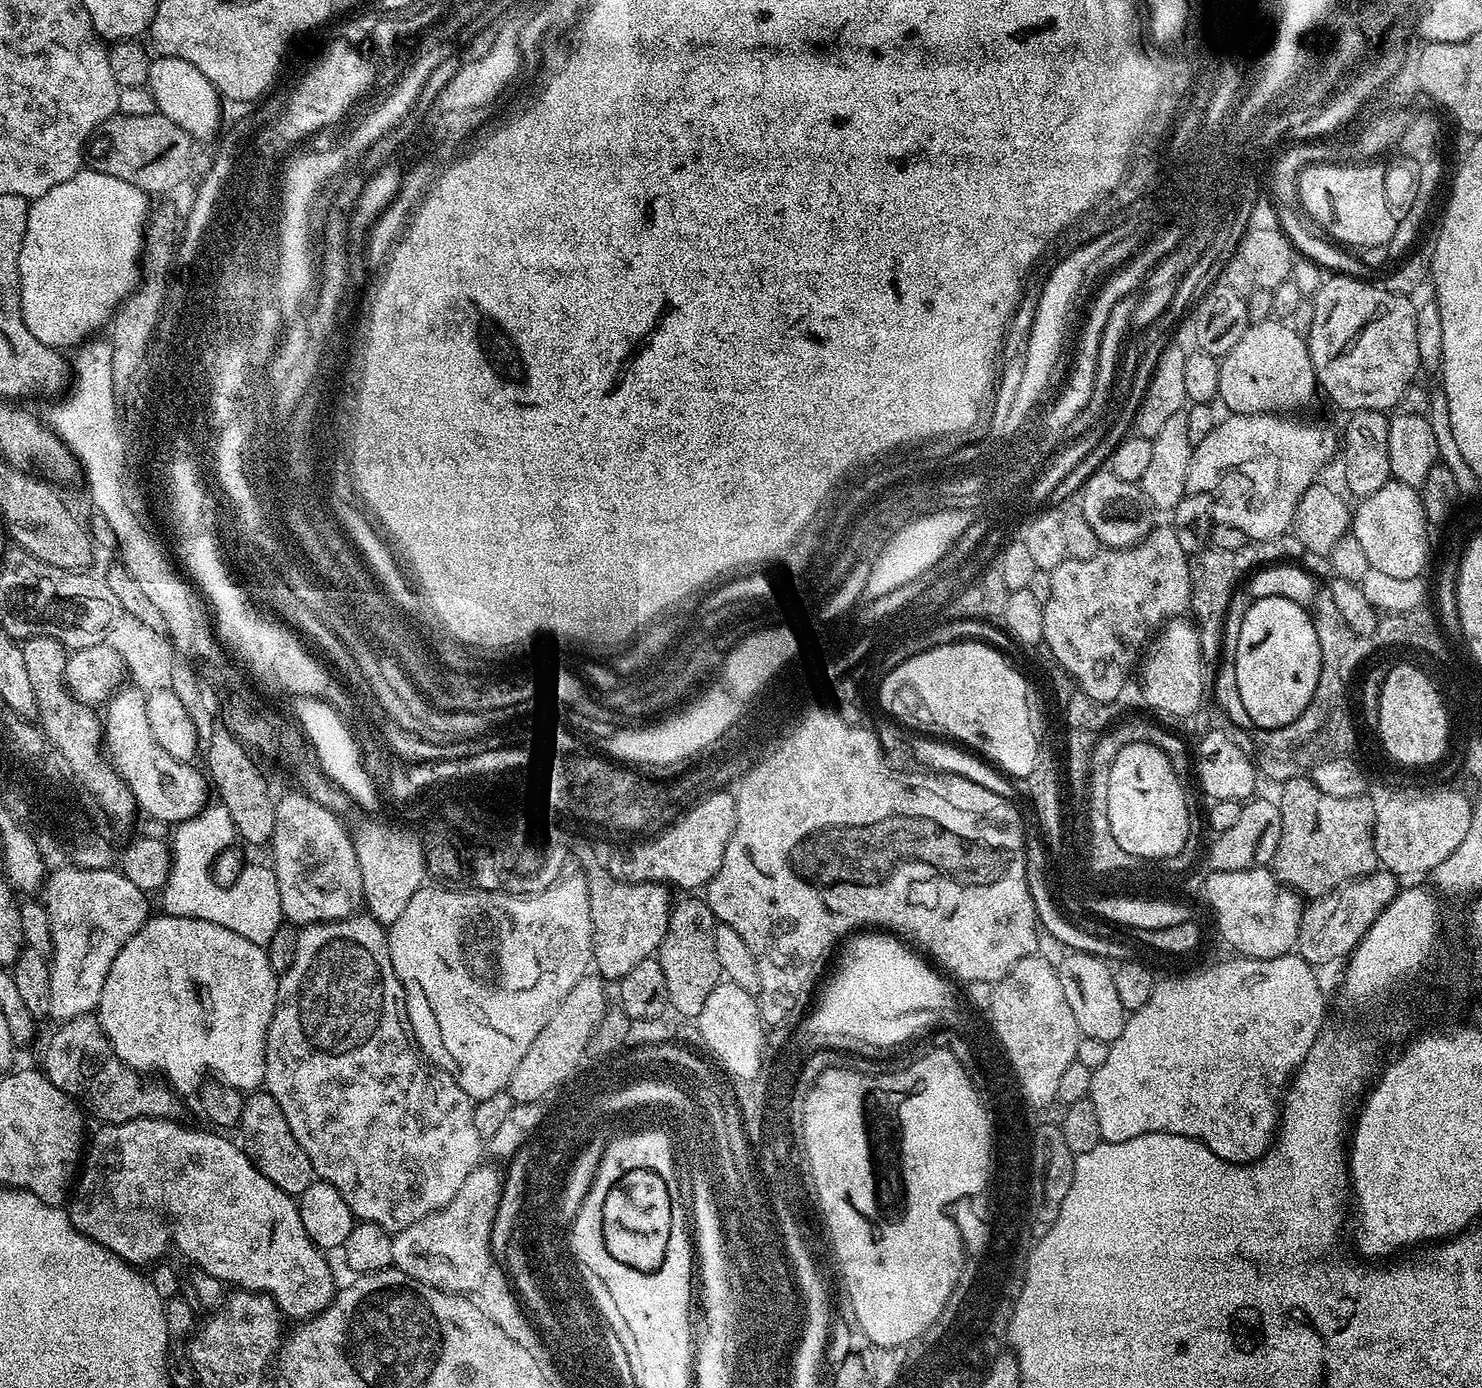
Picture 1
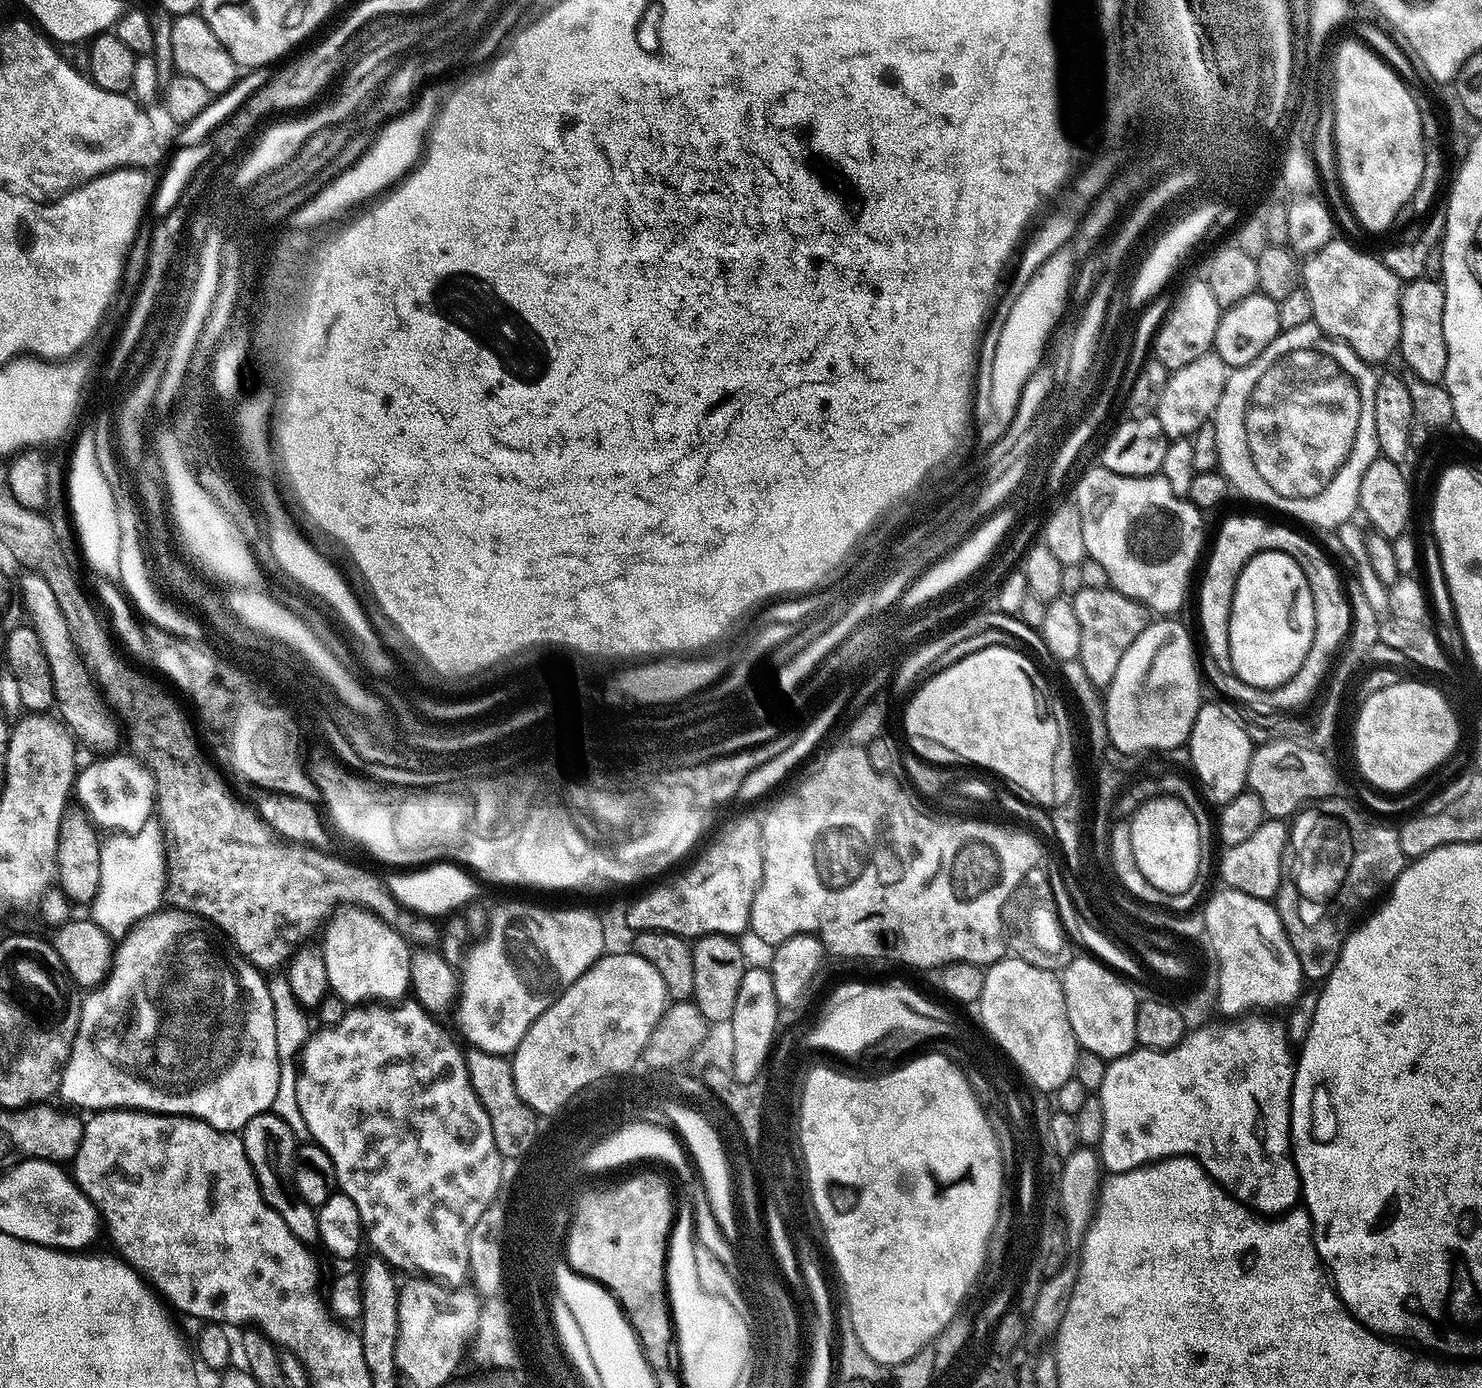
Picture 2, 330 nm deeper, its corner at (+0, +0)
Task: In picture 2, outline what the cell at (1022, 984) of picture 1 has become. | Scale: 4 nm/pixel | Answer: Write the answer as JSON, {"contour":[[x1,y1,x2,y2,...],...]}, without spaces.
{"contour":[[1005,958,987,965,979,987,983,991,984,1019,987,1020,988,1028,999,1036,1000,1043,1019,1061,1021,1071,1029,1083,1038,1089,1050,1086,1055,1090,1062,1086,1062,1082,1073,1079,1078,1045,1074,1030,1070,1030,1070,1018,1066,1018,1066,998,1057,973,1030,966,1030,962]]}

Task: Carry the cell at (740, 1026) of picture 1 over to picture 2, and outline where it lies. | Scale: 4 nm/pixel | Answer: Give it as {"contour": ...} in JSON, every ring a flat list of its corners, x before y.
{"contour":[[745,967,742,982,738,986,738,998,734,998,731,1028,732,1080,740,1085,751,1085,761,1079,765,1071,764,1052,768,1052,768,1036,772,1036,772,1016,776,1016,776,1004,772,1004,772,986,768,984,767,967]]}

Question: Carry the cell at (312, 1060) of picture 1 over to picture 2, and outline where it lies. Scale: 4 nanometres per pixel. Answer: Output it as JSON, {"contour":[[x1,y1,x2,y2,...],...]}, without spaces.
{"contour":[[412,998,403,1002,365,1002,349,1007,340,1022,321,1027,321,1032,313,1031,309,1035,298,1057,296,1094,298,1110,302,1112,302,1122,306,1122,311,1143,330,1154,337,1189,344,1192,354,1206,358,1206,358,1218,362,1218,367,1247,369,1244,371,1251,393,1269,401,1268,408,1272,404,1274,423,1274,448,1286,460,1286,469,1279,467,1236,482,1212,499,1197,496,1195,500,1192,506,1160,500,1155,498,1146,494,1146,490,1118,486,1118,486,1110,482,1110,482,1102,478,1102,478,1094,474,1094,474,1086,470,1086,465,1053,460,1053,451,1034,436,1020,439,1019]]}

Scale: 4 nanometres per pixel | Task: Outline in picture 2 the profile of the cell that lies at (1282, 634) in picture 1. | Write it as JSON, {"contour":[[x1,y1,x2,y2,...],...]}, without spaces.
{"contour":[[1258,552,1238,574,1230,610,1230,672,1252,687,1282,686,1298,673,1314,636,1314,598,1298,562,1285,552]]}

